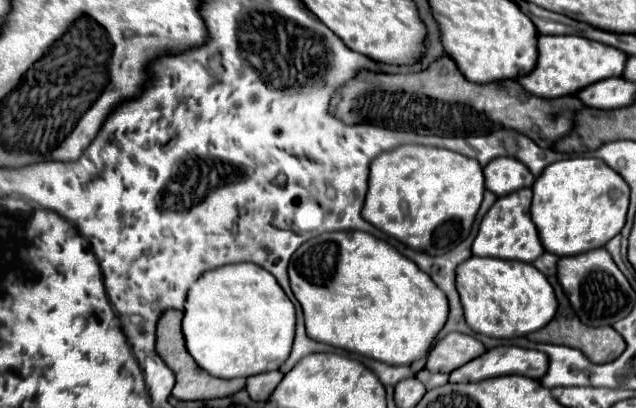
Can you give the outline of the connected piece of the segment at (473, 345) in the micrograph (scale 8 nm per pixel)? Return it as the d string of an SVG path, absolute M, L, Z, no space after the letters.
M451 332L443 340L439 340L427 358L427 370L429 372L445 372L451 374L461 364L467 364L469 360L481 356L485 352L485 346L475 340L473 336Z

